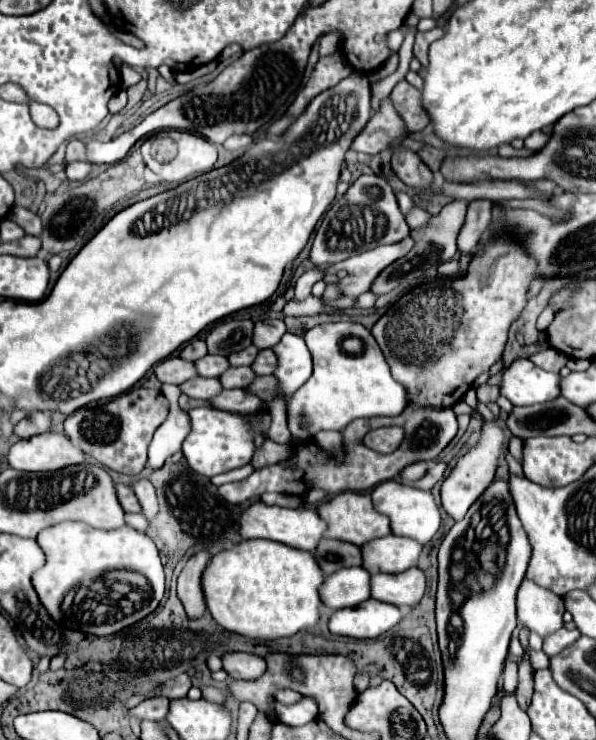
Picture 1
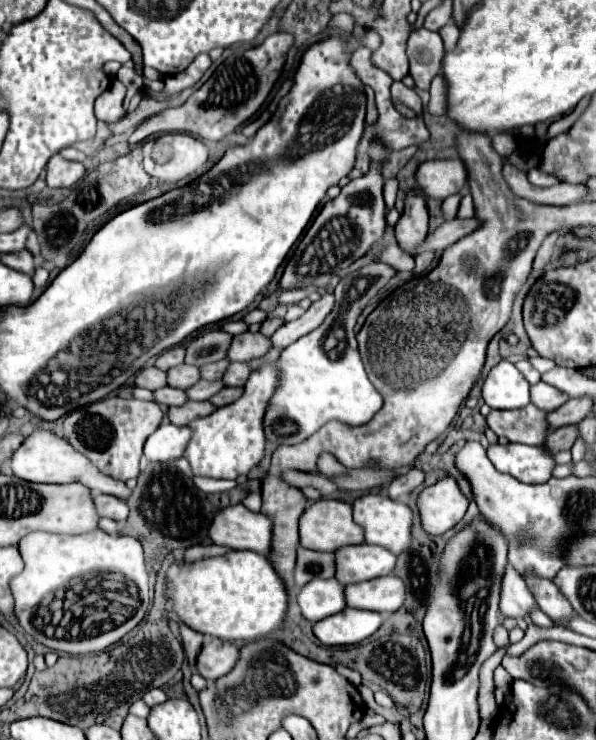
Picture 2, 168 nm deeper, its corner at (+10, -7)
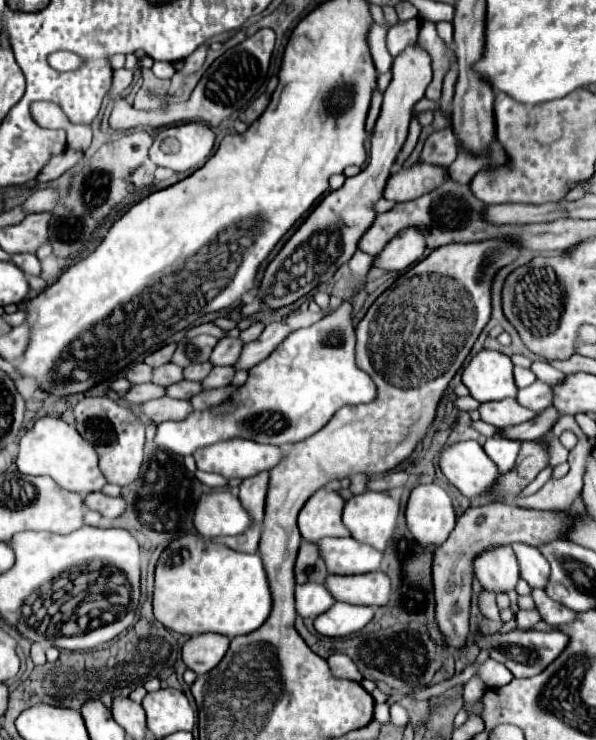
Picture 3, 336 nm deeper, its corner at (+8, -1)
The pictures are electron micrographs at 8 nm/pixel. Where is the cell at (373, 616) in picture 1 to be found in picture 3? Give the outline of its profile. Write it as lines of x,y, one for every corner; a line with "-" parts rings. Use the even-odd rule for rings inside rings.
334,603
314,619
314,629
324,637
346,637
364,629
374,619
374,607

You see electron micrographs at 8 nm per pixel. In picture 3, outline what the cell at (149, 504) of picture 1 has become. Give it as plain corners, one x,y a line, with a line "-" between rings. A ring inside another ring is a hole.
40,417
34,427
22,435
16,465
20,473
50,475
60,487
82,495
102,491
102,487
106,485
106,477
98,467
98,455
94,453
94,447
86,439
82,439
72,425
54,417

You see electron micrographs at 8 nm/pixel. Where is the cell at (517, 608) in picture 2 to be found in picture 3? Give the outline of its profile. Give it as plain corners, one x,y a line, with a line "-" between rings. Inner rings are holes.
498,547
480,553
474,559
474,575
486,591
494,593
514,591
520,579
520,569
512,547

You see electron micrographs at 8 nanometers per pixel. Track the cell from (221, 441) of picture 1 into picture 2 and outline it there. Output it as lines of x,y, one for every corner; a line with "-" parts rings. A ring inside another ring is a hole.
274,363
264,365
260,371
254,371
248,377
244,385
244,395
238,401
218,407
212,415
194,419
188,425
194,431
194,435
184,457
190,461
194,475
214,479
236,479
238,475
248,475
250,469
260,465
260,461
264,459
264,445
266,445
262,431
262,417
270,397
274,395
276,385
278,385
276,365

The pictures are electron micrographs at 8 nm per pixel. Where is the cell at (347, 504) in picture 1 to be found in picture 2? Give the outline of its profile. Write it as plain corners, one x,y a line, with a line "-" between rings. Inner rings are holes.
320,499
312,503
300,517
300,545
312,551
336,551
344,545
364,541
364,531
352,519
352,507
338,499

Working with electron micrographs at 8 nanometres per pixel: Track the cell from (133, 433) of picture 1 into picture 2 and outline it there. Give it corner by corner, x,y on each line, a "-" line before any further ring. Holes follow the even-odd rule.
106,397
68,413
64,419
64,437
104,475
118,481
128,481
132,477
138,477
138,463
142,457
144,441
158,429
162,417
164,413
154,401

